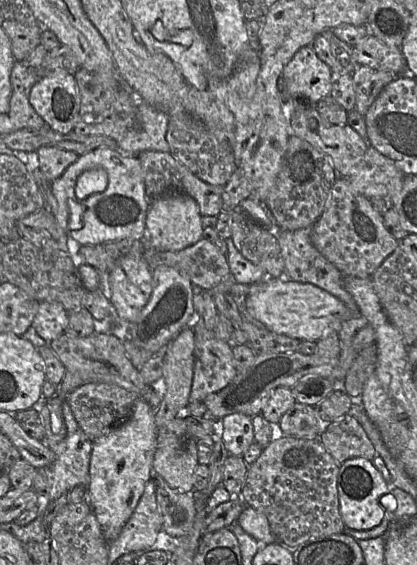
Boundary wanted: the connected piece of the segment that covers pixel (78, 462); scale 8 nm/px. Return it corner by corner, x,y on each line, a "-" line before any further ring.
67,401
63,402
62,413
67,435
62,442
51,448
55,453
55,460
45,468
50,488
49,502
77,485
87,488
89,483
93,440
80,428

